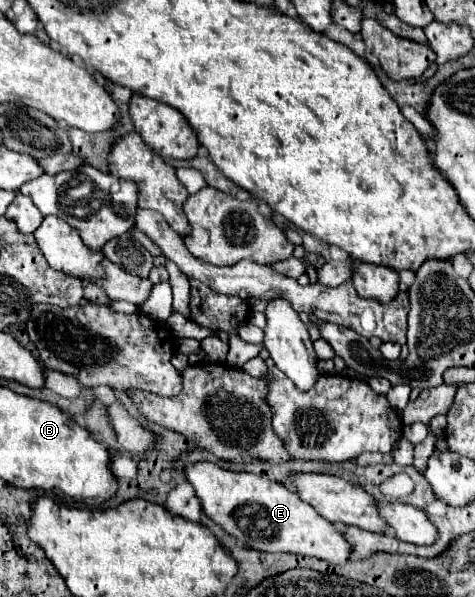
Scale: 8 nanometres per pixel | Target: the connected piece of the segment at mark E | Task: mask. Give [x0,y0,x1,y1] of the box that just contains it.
[186,462,350,564]

